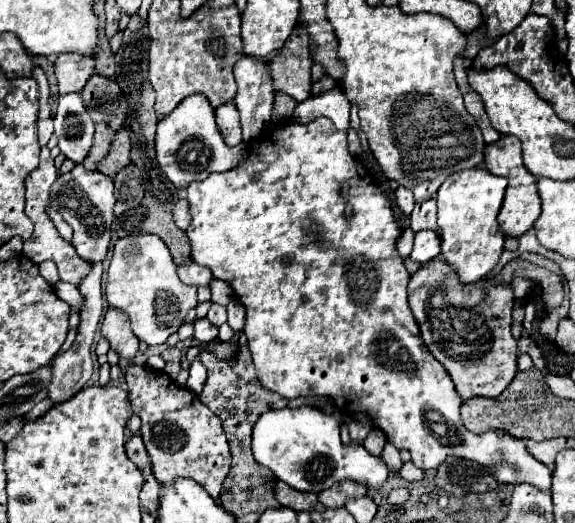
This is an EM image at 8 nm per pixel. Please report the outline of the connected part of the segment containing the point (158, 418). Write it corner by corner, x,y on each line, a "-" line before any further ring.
128,364
124,378
128,384
128,402
132,412
142,420
140,436
150,456
156,480
164,484
172,482
176,476
190,478
218,502
222,482
230,470
230,448
220,418
204,406
194,392
178,386
176,380
160,370

